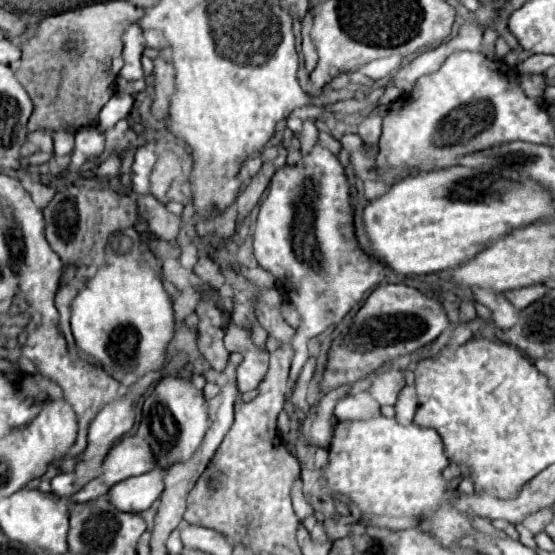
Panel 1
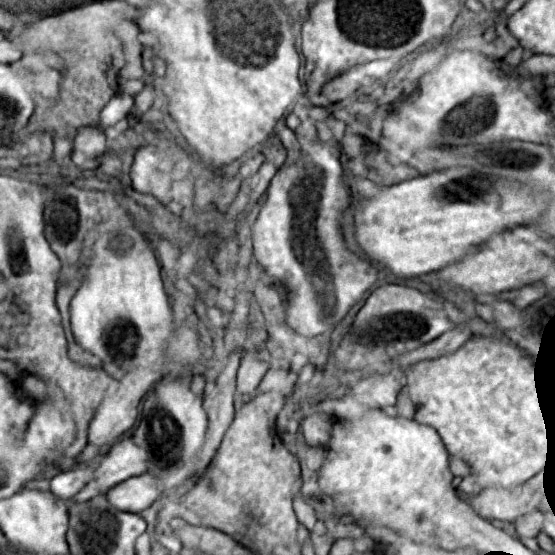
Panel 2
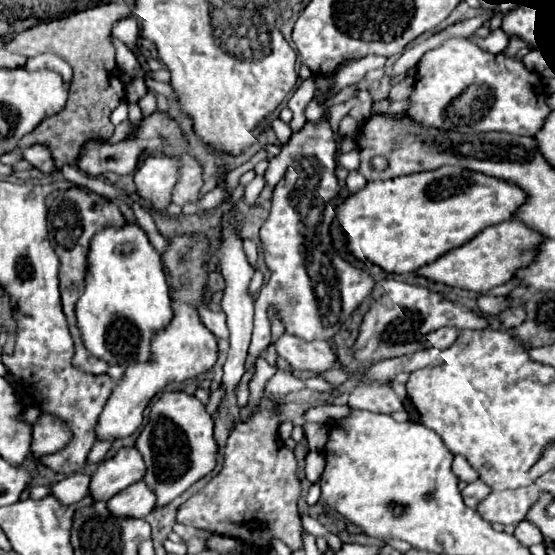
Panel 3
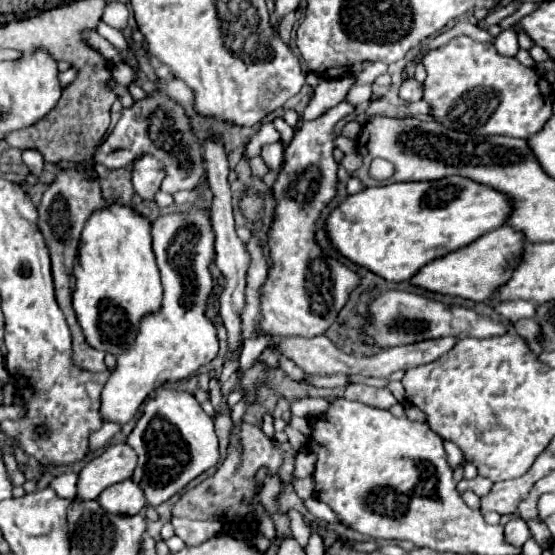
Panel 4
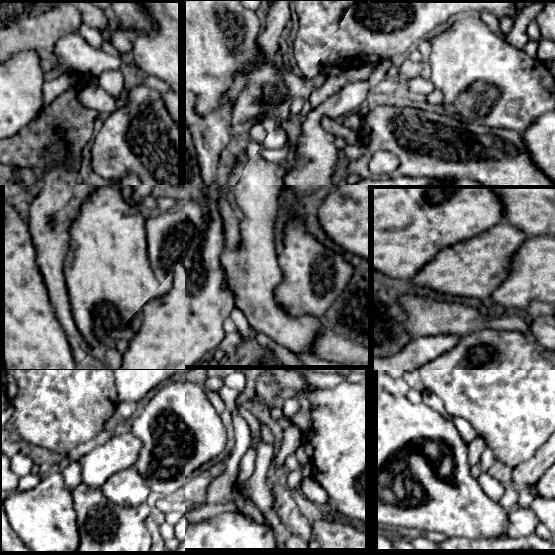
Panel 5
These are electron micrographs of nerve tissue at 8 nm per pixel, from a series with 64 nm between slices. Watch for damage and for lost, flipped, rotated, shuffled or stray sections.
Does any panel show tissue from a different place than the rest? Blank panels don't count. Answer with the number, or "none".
none

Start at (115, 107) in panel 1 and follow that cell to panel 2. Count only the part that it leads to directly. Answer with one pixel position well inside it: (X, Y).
(116, 110)

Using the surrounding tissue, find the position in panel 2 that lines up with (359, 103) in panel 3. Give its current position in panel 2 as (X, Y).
(364, 108)

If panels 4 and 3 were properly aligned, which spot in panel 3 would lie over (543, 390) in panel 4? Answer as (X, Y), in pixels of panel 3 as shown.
(538, 385)

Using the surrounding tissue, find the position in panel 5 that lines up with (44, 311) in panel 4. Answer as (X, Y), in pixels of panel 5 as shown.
(41, 318)

